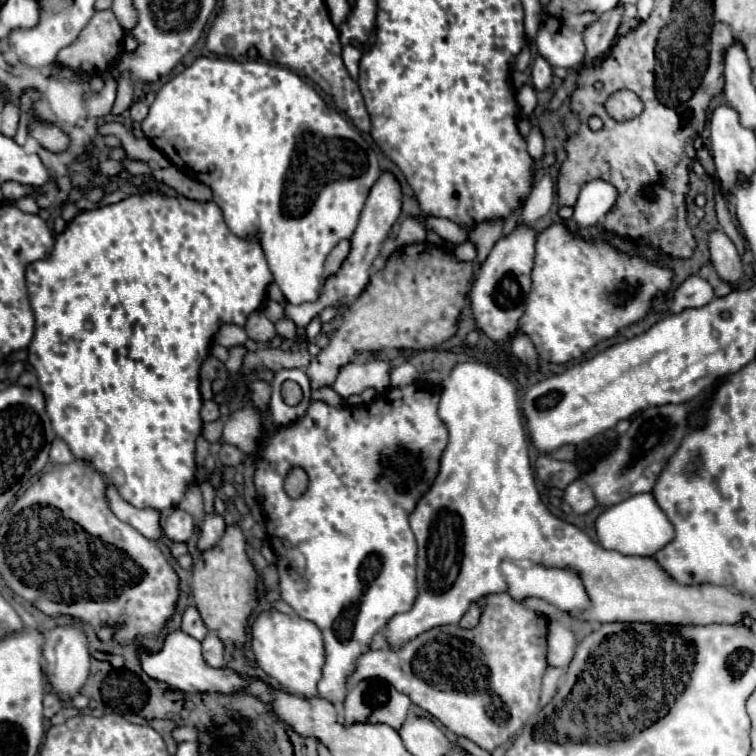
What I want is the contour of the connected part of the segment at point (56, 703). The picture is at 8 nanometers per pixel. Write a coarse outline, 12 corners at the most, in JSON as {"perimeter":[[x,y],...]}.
{"perimeter":[[47,693],[43,701],[43,715],[51,719],[63,701]]}

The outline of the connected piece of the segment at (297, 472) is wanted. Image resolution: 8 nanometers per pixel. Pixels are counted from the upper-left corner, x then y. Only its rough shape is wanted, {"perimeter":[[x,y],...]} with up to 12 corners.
{"perimeter":[[293,469],[285,479],[285,491],[299,497],[307,489],[303,469]]}

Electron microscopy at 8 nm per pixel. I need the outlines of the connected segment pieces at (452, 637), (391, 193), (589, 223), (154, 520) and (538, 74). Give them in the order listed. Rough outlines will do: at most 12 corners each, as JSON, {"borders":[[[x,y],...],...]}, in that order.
{"borders":[[[509,593],[477,627],[369,651],[389,681],[487,751],[537,713],[547,639]],[[391,173],[371,189],[351,251],[315,303],[286,302],[305,328],[321,309],[341,309],[367,287],[373,261],[401,213]],[[607,181],[581,189],[571,221],[593,227],[613,207],[617,193]],[[109,485],[111,511],[147,539],[161,535],[159,511],[137,509]],[[537,57],[533,63],[533,87],[545,91],[553,69]]]}

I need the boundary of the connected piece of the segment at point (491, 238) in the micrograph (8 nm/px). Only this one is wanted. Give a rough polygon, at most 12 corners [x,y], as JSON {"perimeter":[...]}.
{"perimeter":[[503,219],[477,223],[469,239],[477,245],[479,263],[503,235]]}

